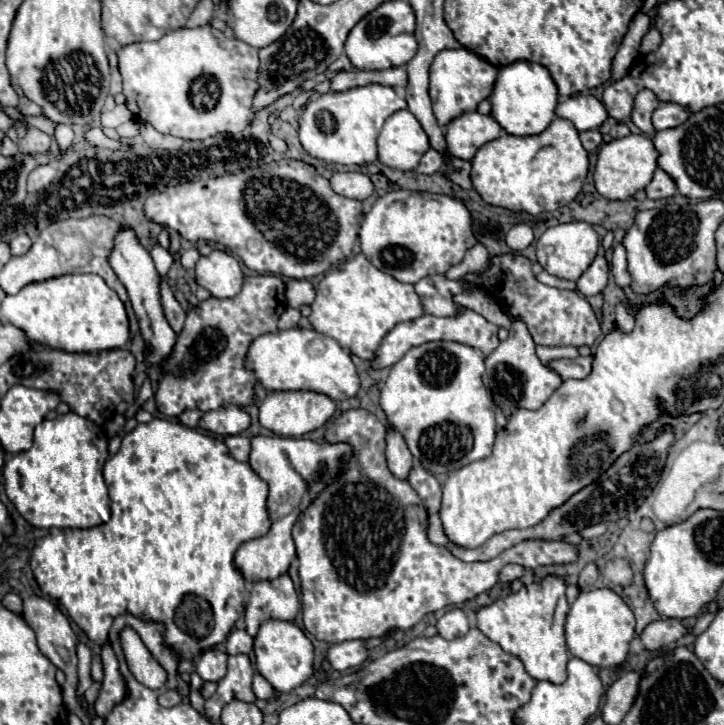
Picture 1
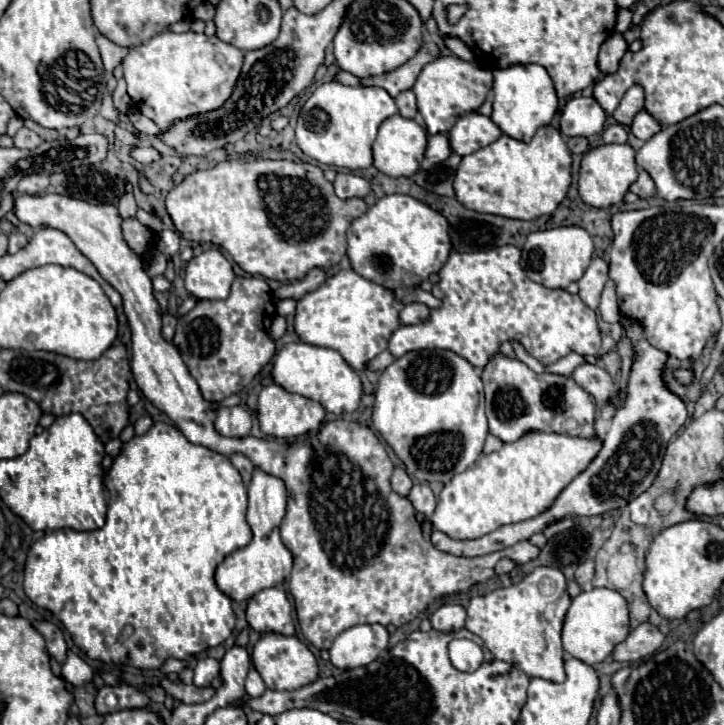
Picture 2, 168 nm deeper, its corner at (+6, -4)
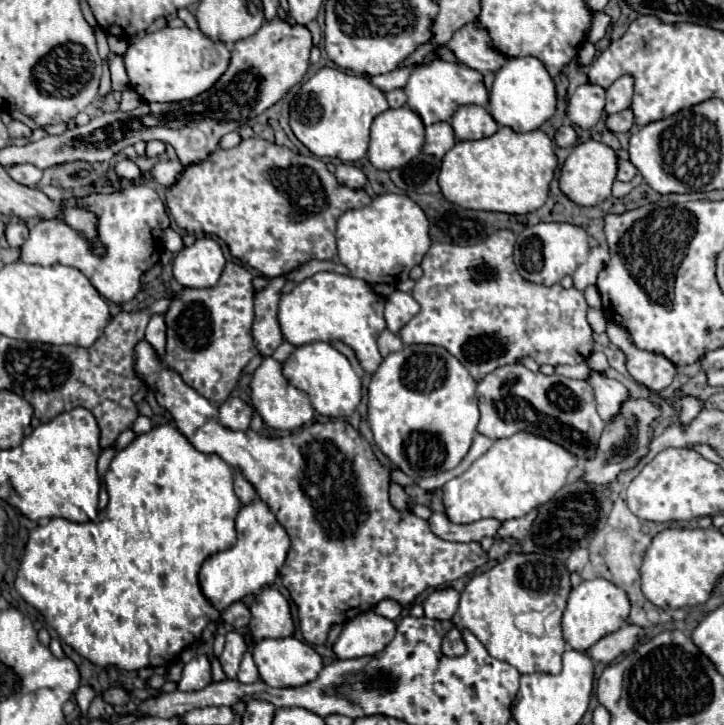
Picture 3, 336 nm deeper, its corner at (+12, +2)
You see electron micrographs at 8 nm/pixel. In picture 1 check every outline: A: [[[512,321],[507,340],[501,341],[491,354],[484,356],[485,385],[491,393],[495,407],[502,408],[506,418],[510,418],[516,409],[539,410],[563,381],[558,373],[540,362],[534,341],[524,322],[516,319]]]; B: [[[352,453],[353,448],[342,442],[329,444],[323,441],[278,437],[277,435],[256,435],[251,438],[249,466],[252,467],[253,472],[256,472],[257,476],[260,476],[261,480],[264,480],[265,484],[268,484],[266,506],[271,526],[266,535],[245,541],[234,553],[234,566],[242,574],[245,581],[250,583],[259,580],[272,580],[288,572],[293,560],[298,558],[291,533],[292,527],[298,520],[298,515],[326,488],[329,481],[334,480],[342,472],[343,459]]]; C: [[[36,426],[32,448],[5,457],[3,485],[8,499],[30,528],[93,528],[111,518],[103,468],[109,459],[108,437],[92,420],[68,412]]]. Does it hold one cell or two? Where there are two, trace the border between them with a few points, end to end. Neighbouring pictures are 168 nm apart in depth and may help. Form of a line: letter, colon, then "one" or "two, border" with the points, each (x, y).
A: one
B: one
C: one

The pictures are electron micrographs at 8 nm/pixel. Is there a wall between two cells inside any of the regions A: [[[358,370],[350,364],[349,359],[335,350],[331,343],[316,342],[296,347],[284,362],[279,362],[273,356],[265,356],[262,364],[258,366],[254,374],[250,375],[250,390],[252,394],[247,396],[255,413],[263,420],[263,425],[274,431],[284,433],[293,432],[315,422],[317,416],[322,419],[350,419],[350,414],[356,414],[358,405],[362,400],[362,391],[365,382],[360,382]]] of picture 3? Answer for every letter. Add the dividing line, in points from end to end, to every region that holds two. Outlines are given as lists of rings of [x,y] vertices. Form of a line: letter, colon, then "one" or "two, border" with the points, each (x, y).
A: two, border (283, 362), (283, 375), (307, 395), (316, 416)

